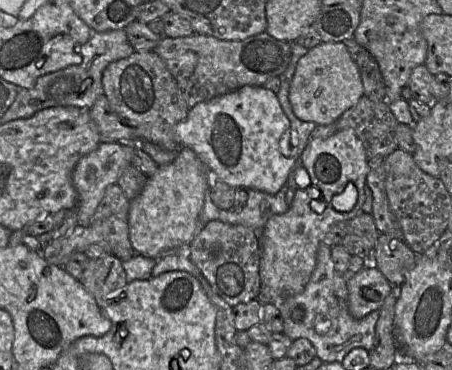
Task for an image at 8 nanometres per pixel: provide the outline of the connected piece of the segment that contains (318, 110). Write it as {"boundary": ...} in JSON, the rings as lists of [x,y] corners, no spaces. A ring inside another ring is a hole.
{"boundary":[[[343,42],[321,43],[310,49],[298,62],[289,92],[297,118],[316,125],[335,123],[363,96],[364,87],[356,62]]]}

